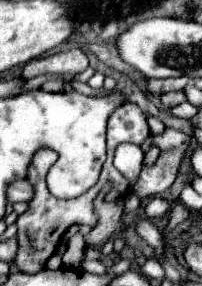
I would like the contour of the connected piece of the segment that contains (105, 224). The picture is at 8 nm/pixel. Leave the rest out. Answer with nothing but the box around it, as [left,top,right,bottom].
[86,180,124,244]

